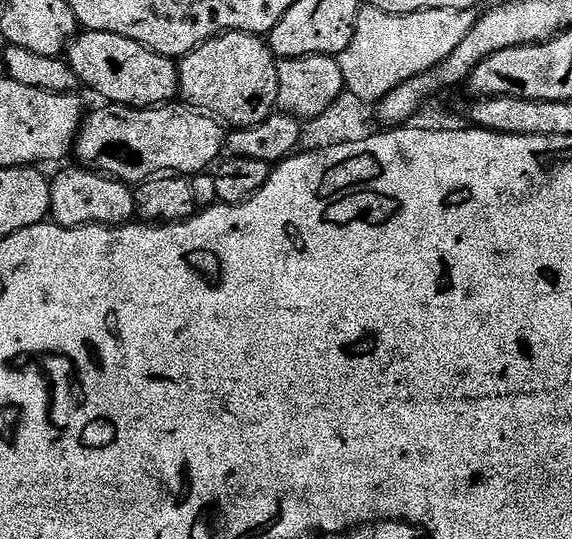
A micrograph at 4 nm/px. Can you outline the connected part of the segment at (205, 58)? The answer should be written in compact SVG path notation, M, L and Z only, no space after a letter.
M226 31L181 56L178 63L181 102L213 115L231 128L260 125L278 107L278 65L279 60L265 38L243 31Z

